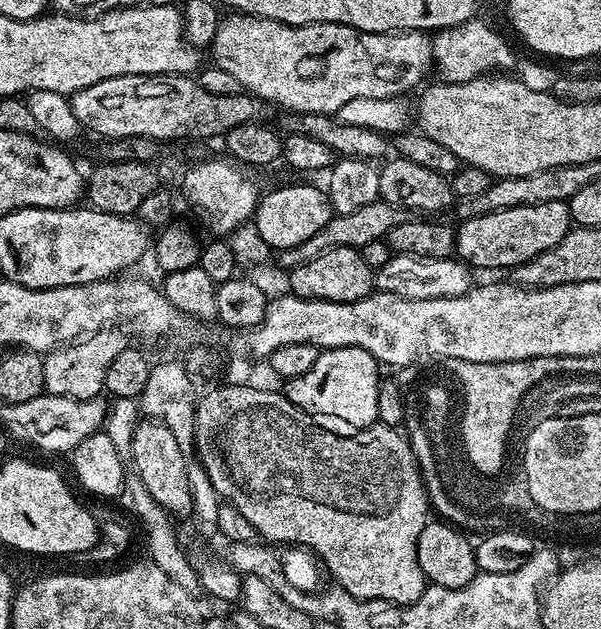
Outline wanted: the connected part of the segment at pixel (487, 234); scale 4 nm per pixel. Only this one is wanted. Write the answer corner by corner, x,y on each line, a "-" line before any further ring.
566,201
510,207
471,217
469,221
463,222
456,229
456,253
459,260
477,270
480,268
511,271
515,265
533,261
535,257
542,255
542,251
550,251
550,247
557,245
573,225

